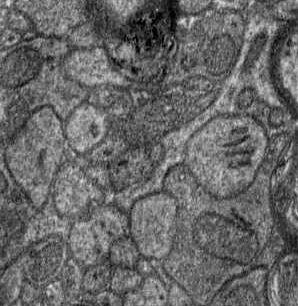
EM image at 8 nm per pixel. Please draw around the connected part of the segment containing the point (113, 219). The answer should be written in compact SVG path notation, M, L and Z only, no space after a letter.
M108 200L92 208L85 217L73 220L67 239L70 254L84 269L108 261L111 245L127 236L128 228L129 215Z

